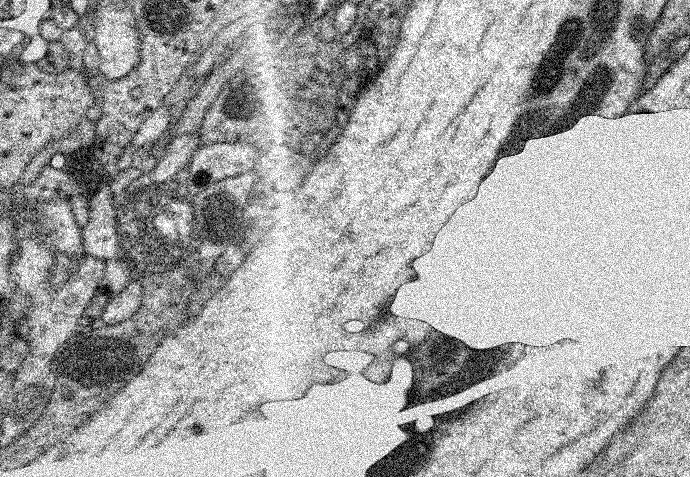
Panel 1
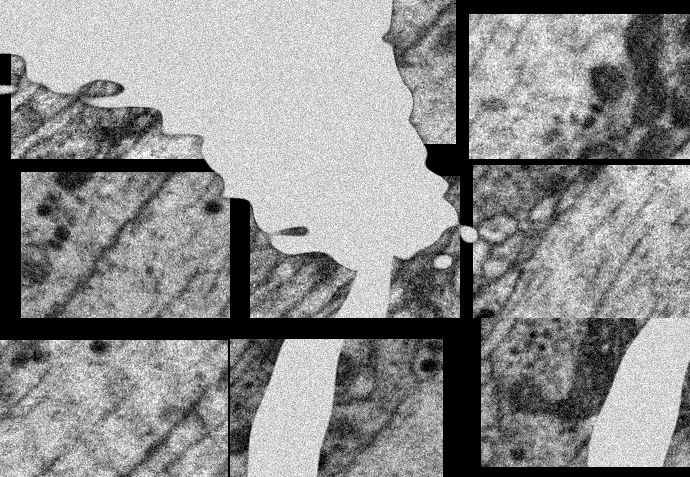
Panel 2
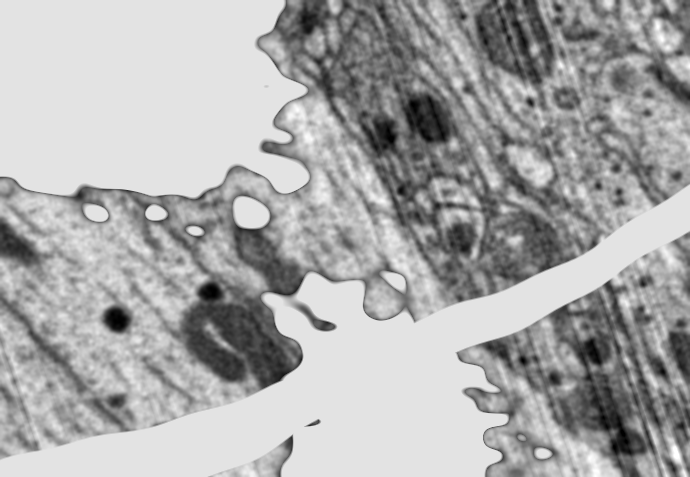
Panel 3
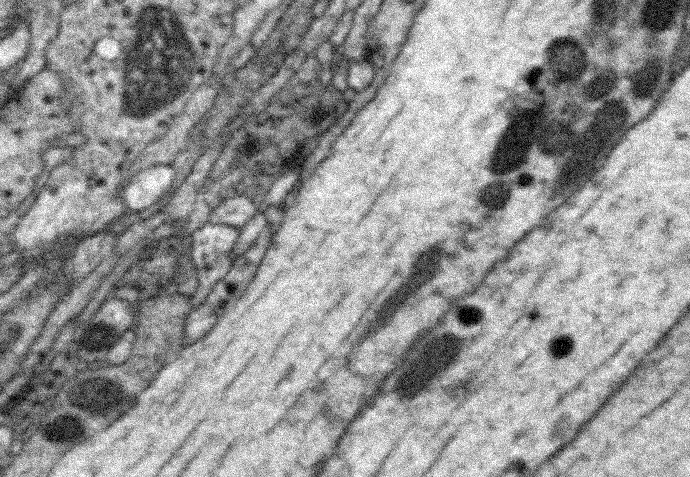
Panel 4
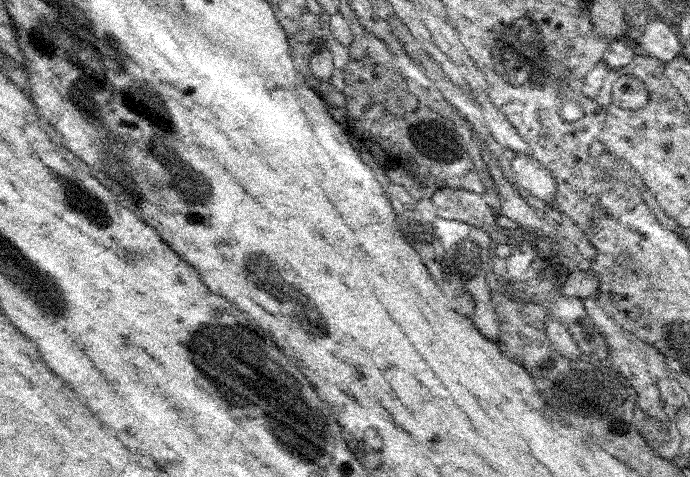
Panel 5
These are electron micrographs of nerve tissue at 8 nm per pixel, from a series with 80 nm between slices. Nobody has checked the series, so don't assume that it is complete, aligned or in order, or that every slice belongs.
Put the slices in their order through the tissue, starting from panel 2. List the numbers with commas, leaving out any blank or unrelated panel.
2, 4, 3, 5, 1

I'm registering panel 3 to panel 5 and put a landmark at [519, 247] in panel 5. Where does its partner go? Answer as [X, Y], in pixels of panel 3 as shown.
[512, 229]

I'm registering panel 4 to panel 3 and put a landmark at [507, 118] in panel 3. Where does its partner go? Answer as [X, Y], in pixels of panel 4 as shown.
[173, 139]

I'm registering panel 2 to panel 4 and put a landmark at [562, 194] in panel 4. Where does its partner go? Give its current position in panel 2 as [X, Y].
[133, 210]

